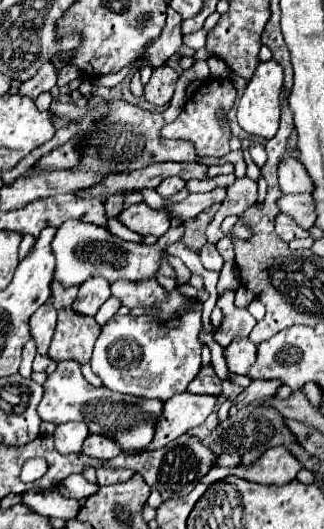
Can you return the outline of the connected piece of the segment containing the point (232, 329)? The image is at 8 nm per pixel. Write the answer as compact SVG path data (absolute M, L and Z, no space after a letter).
M233 293L223 295L217 301L217 307L221 307L221 311L223 311L223 321L213 331L215 343L219 343L221 347L227 347L233 339L249 337L249 333L257 321L251 317L251 313L247 309L237 309L233 305Z

